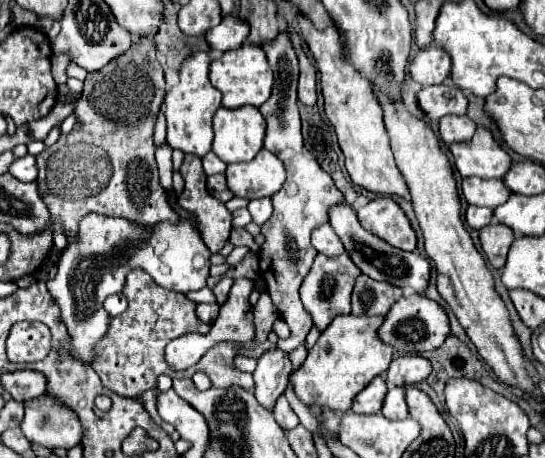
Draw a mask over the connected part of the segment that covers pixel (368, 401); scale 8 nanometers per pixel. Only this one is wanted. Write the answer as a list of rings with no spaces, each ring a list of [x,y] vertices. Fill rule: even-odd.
[[[377,376],[365,390],[361,390],[357,394],[351,410],[357,414],[377,414],[383,406],[385,394],[387,394],[387,382],[385,382],[385,378]]]

